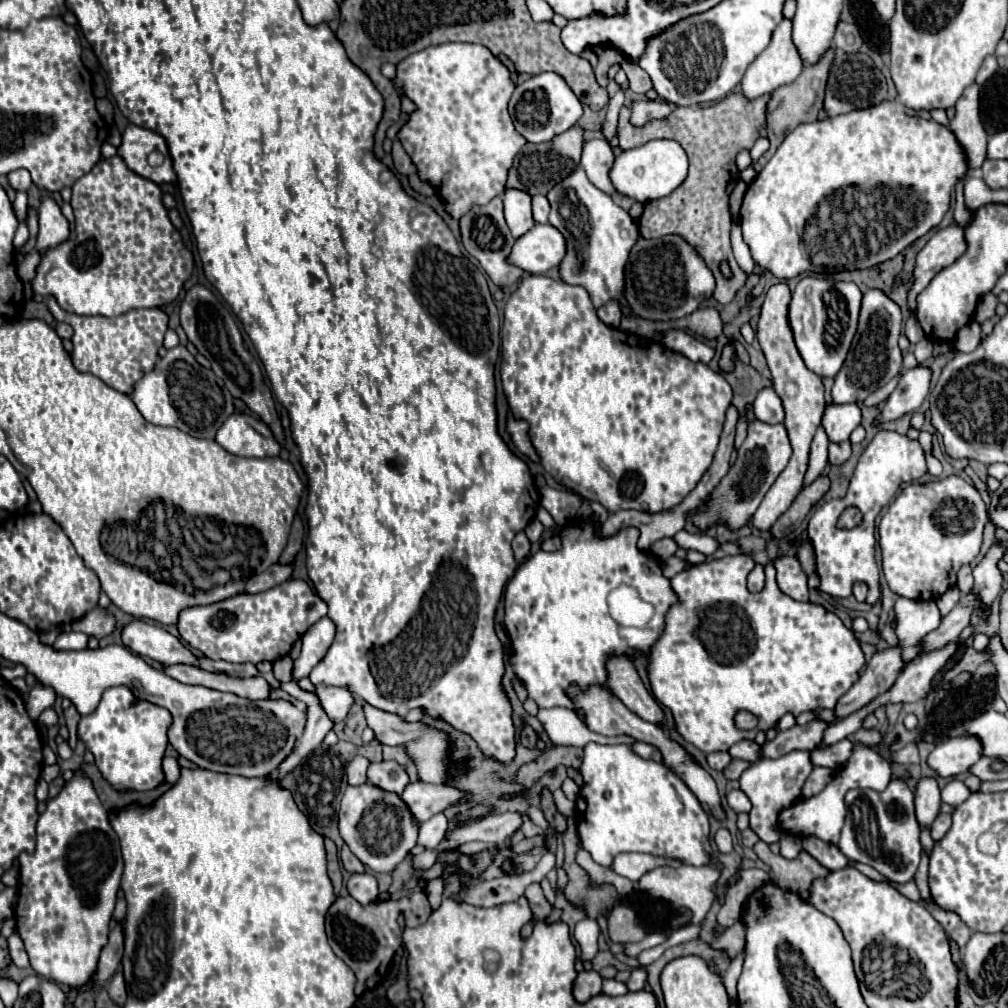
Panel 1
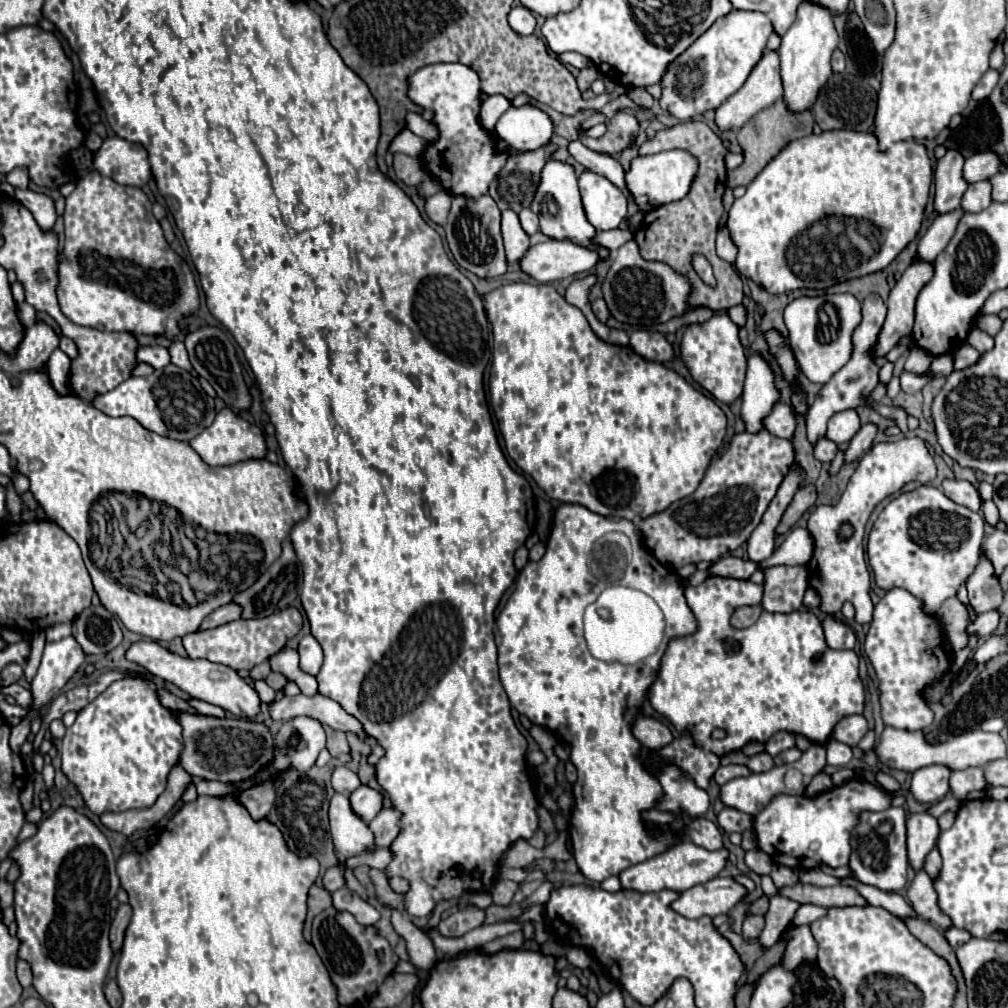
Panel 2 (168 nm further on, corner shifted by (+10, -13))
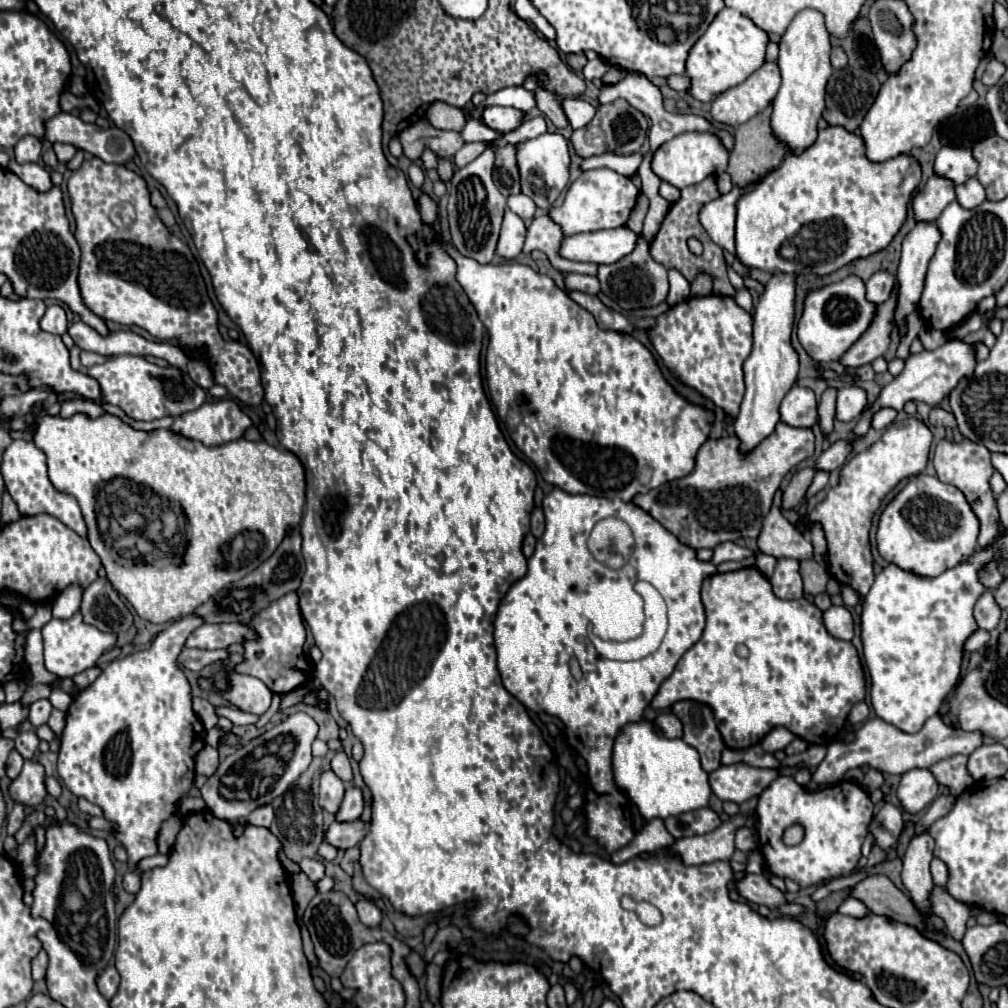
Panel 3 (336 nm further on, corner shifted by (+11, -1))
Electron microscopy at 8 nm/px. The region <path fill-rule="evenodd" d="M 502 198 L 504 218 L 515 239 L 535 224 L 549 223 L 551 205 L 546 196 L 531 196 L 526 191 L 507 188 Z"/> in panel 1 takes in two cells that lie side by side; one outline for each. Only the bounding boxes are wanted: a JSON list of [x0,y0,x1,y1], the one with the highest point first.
[[503,188,535,239],[531,195,551,224]]

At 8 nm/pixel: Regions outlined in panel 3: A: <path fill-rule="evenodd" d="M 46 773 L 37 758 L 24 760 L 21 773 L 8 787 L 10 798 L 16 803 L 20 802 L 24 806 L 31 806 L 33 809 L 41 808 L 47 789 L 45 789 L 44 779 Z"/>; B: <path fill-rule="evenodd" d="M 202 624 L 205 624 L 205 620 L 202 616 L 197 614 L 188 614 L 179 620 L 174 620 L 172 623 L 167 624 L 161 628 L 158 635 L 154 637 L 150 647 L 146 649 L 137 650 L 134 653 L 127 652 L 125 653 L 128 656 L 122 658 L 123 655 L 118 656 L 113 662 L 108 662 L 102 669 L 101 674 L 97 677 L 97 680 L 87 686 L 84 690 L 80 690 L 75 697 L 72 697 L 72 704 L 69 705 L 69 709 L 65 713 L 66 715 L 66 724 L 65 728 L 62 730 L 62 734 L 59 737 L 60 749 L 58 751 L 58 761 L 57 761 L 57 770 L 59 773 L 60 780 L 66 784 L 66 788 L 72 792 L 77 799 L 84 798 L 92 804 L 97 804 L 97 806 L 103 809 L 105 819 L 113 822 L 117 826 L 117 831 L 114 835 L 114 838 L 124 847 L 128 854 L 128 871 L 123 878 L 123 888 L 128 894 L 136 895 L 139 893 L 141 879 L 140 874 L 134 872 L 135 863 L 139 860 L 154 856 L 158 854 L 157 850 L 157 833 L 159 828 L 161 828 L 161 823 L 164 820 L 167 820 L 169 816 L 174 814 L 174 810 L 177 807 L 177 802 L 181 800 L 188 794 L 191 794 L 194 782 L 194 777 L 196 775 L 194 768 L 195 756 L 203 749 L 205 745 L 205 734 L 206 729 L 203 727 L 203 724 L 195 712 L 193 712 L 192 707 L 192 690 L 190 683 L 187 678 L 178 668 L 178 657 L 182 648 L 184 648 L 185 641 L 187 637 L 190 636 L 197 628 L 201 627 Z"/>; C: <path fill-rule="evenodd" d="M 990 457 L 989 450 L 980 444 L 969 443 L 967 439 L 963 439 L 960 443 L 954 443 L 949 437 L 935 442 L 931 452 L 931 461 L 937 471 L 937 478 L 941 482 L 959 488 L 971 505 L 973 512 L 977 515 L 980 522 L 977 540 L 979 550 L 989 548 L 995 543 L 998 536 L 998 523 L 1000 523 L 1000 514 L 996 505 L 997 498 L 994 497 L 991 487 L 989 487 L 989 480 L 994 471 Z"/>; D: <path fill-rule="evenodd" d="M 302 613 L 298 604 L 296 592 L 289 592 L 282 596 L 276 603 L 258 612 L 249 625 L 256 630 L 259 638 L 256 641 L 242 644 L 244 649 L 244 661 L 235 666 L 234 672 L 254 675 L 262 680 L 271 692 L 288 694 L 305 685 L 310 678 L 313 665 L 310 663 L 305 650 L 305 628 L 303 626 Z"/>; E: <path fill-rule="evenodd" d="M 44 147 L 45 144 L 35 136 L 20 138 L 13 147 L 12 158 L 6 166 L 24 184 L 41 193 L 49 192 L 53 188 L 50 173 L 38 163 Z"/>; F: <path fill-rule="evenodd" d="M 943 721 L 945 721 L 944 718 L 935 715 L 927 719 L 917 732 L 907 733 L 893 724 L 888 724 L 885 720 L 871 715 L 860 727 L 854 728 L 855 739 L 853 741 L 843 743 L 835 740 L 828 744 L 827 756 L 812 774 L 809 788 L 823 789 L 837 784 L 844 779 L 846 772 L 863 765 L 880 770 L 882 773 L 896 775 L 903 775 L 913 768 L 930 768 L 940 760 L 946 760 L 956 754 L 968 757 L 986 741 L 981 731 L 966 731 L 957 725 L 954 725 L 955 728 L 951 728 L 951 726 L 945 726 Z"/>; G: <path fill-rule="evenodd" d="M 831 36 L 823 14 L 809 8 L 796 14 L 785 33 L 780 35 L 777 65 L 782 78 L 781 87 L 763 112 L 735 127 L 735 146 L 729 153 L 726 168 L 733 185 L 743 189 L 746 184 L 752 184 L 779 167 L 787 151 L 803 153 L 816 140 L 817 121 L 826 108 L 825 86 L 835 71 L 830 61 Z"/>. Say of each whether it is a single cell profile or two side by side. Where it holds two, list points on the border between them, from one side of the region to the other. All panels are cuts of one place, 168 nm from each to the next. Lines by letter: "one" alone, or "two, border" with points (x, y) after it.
A: one
B: one
C: one
D: one
E: two, border (12, 158), (19, 163), (37, 163)
F: one
G: two, border (772, 103), (770, 115), (772, 131), (786, 144), (788, 150)

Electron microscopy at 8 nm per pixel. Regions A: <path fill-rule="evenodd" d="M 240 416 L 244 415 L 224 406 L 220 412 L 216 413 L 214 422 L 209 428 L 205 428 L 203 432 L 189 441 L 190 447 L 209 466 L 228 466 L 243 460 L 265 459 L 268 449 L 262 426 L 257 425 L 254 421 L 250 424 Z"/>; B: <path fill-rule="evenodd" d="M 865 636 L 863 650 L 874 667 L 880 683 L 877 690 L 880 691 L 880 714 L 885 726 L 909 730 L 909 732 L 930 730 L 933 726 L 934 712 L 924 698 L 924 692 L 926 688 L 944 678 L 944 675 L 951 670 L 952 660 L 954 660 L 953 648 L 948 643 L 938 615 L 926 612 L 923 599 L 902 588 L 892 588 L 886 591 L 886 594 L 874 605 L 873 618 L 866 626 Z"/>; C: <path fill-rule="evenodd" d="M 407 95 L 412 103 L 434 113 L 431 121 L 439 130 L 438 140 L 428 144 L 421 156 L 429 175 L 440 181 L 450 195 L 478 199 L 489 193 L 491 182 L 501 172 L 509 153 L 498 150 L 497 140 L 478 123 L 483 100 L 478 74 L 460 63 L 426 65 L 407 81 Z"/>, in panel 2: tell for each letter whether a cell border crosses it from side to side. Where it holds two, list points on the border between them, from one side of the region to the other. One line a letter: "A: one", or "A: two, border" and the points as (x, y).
A: one
B: one
C: one

